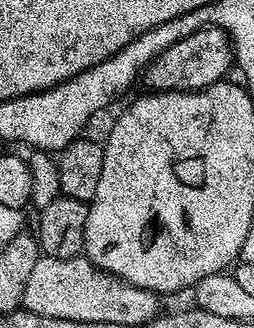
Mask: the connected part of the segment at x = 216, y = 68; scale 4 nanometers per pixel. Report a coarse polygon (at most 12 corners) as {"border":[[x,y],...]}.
{"border":[[201,27],[143,72],[150,92],[202,91],[234,70],[229,35]]}

